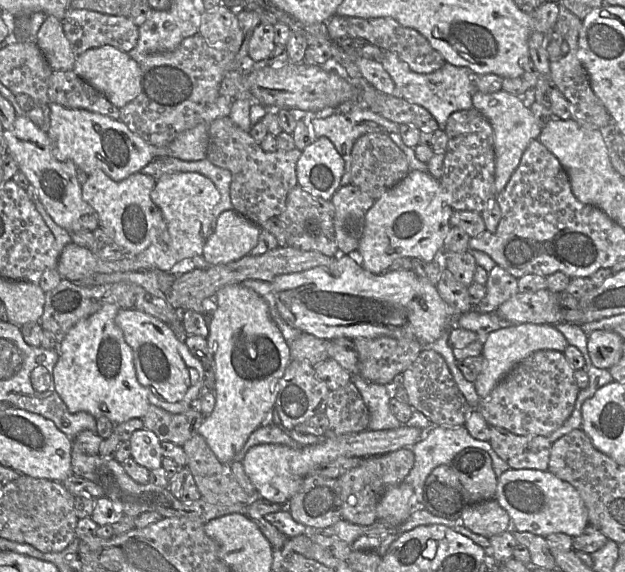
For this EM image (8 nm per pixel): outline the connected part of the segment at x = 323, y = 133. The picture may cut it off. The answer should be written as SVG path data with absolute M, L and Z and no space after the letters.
M346 102L341 104L336 109L336 113L325 118L311 118L310 124L317 137L328 138L335 146L338 153L344 160L344 171L351 173L351 152L356 140L367 133L383 133L391 138L391 140L404 152L406 155L410 170L427 172L427 163L419 161L415 155L414 148L406 146L399 135L399 124L392 122L381 115L373 113L365 106L354 105L355 102Z

